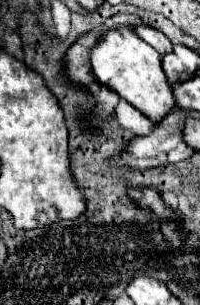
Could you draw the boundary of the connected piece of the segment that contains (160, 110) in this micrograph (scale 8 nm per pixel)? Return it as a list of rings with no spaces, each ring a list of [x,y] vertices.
[[[114,26],[108,32],[104,32],[90,52],[94,76],[104,86],[114,90],[120,98],[128,100],[134,108],[146,114],[152,122],[160,122],[176,104],[170,92],[170,84],[160,68],[160,60],[162,56],[142,38],[138,38],[136,32],[128,26]]]

